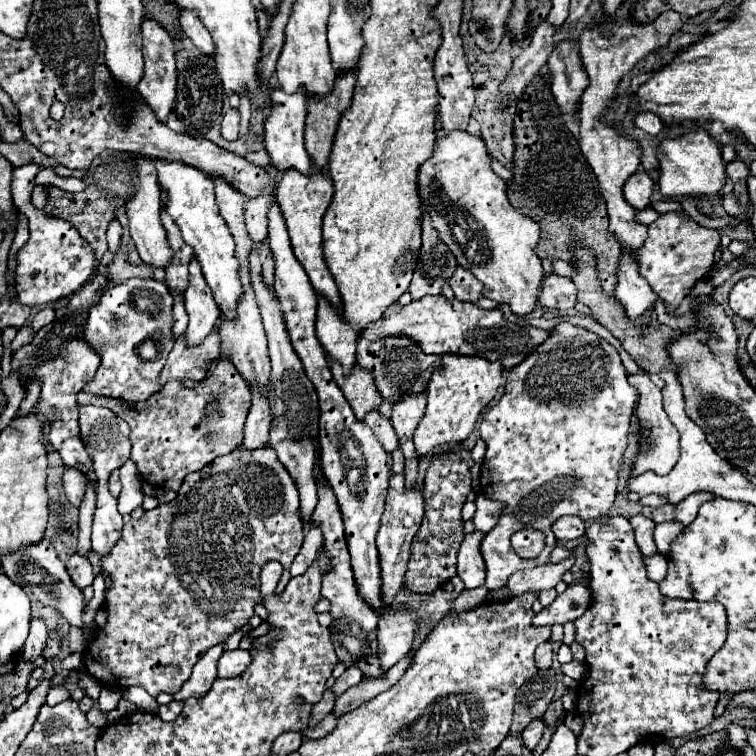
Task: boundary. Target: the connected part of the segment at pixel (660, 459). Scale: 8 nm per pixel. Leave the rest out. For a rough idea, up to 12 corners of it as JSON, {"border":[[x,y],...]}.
{"border":[[630,375],[640,401],[640,429],[654,447],[638,455],[632,475],[668,473],[680,455],[678,433],[648,375]]}

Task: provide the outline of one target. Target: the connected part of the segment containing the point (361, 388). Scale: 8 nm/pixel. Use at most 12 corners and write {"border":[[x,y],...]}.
{"border":[[338,363],[330,371],[356,419],[382,403],[368,369],[354,367],[348,377]]}

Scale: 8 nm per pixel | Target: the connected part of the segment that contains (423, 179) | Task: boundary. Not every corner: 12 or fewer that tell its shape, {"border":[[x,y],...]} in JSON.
{"border":[[436,129],[418,169],[430,219],[484,297],[534,311],[540,229],[484,141]]}

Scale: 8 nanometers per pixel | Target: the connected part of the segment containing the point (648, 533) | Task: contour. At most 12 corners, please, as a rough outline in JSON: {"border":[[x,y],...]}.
{"border":[[644,515],[630,519],[642,555],[656,555],[656,523]]}

